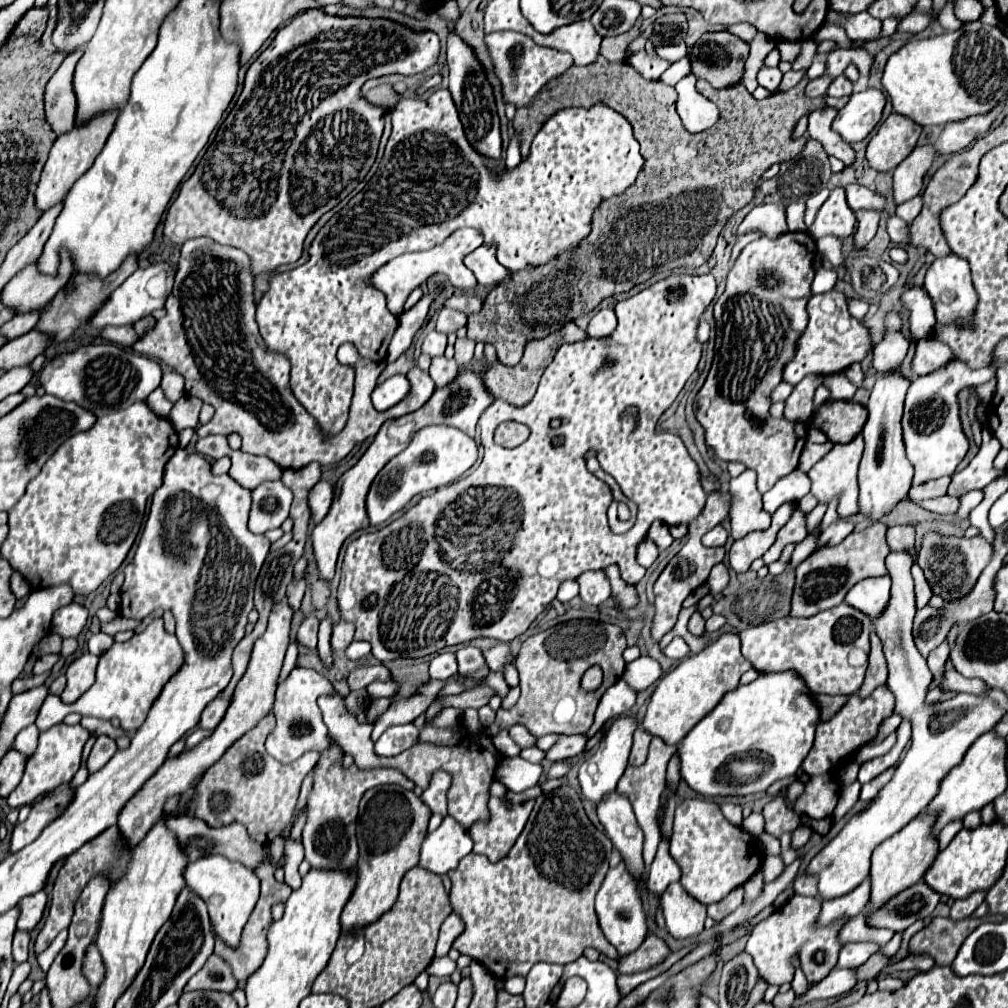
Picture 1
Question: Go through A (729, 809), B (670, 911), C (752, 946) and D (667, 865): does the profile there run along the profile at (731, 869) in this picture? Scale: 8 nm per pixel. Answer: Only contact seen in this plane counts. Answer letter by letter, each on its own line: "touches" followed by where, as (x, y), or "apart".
A: touches (726, 818)
B: touches (691, 894)
C: apart
D: touches (675, 861)

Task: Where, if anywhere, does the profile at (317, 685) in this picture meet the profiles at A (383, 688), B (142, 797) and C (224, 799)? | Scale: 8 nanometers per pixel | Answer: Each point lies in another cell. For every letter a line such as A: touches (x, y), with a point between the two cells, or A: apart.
A: apart
B: touches (275, 696)
C: touches (276, 758)

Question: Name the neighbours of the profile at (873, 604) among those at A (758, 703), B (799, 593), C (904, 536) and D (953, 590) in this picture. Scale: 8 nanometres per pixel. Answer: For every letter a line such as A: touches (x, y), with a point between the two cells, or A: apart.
A: apart
B: touches (861, 580)
C: apart
D: apart

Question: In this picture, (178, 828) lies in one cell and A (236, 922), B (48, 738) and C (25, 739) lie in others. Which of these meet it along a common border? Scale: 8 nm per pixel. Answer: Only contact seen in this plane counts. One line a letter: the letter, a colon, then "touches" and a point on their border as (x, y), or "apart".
A: touches (224, 857)
B: apart
C: apart

